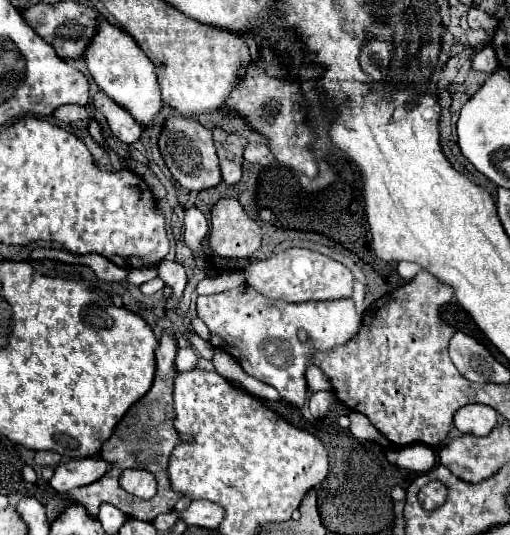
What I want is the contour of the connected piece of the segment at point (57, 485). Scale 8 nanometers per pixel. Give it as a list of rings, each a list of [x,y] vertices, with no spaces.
[[[101,457],[67,461],[55,469],[55,473],[51,477],[51,487],[57,493],[67,493],[73,487],[89,485],[89,483],[101,479],[109,469],[111,469],[111,465]]]

